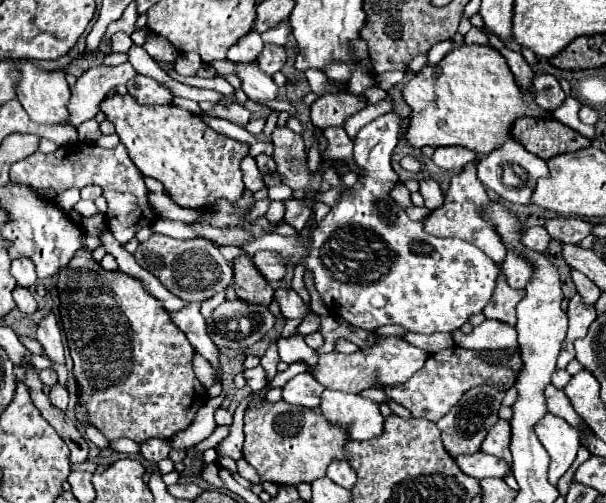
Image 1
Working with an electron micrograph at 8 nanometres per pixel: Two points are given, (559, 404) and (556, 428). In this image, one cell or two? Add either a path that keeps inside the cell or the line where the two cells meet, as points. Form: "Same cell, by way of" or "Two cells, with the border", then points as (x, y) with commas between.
Two cells, with the border (548, 412), (561, 417), (570, 427), (573, 427), (578, 432), (581, 449)

